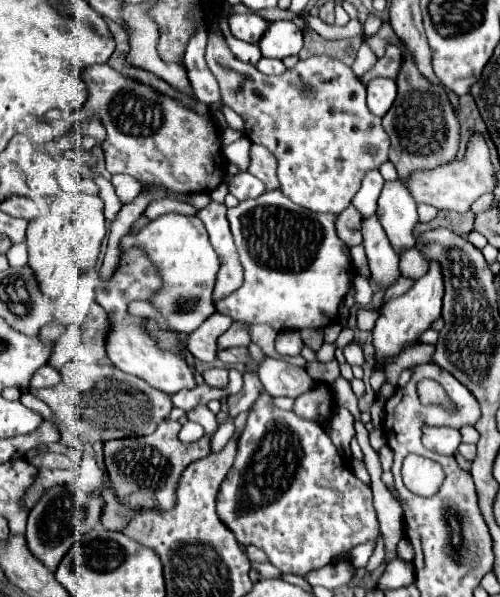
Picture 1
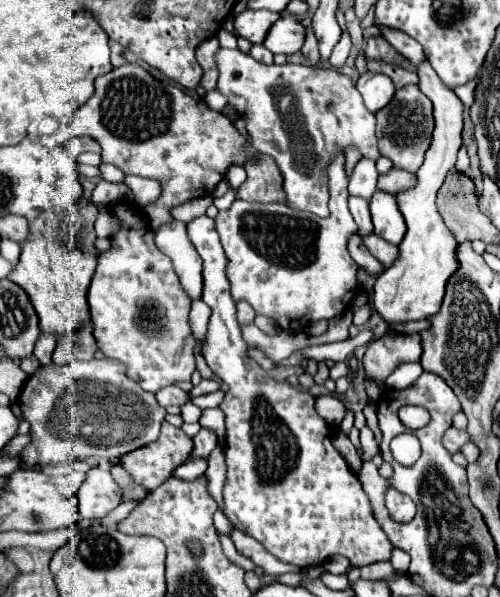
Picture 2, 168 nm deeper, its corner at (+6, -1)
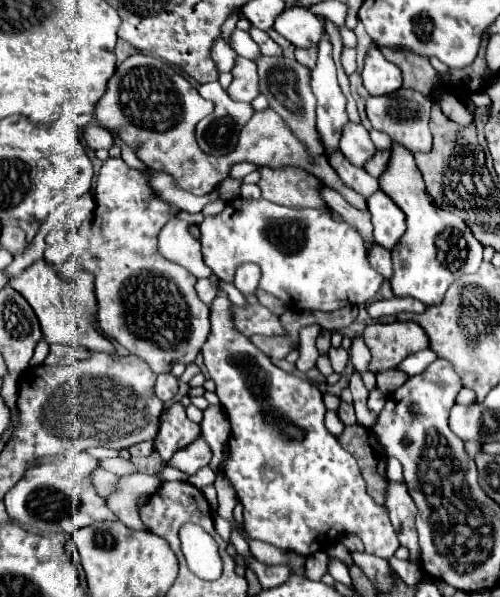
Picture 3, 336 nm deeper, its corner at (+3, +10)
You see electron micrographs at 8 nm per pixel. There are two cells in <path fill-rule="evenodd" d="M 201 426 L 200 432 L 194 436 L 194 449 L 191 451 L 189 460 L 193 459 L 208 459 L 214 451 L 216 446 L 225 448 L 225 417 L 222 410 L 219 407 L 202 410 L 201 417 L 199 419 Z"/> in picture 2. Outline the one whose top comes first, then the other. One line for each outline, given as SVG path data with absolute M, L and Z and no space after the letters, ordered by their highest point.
M219 407L202 410L199 419L201 428L208 429L216 434L218 446L225 448L225 417Z
M201 428L200 432L194 436L194 449L191 451L189 460L193 459L208 459L218 446L218 438L216 434L208 429Z

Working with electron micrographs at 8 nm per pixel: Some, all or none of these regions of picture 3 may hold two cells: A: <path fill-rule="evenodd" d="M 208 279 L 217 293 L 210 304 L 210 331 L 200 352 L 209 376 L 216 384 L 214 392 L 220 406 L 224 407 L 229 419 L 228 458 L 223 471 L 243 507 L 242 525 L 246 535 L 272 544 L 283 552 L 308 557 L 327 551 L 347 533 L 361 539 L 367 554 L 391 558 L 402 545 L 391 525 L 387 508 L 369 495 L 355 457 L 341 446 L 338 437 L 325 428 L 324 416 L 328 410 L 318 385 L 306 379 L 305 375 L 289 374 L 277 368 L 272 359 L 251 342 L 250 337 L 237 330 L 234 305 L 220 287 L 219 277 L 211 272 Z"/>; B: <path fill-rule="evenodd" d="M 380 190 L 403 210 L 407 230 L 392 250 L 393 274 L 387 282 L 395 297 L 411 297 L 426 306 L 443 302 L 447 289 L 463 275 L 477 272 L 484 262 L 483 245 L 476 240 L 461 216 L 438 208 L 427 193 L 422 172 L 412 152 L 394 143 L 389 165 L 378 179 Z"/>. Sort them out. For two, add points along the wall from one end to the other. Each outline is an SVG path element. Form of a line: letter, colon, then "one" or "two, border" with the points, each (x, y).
A: one
B: one

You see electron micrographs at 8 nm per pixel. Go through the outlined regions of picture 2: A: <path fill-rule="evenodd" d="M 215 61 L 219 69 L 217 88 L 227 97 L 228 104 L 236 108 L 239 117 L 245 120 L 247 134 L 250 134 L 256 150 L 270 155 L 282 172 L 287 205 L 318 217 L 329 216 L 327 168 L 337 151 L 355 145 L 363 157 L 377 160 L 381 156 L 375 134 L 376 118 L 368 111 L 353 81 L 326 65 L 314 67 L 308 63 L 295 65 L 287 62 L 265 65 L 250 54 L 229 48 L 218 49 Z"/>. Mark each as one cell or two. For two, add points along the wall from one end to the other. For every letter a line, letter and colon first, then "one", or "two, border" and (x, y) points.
A: one

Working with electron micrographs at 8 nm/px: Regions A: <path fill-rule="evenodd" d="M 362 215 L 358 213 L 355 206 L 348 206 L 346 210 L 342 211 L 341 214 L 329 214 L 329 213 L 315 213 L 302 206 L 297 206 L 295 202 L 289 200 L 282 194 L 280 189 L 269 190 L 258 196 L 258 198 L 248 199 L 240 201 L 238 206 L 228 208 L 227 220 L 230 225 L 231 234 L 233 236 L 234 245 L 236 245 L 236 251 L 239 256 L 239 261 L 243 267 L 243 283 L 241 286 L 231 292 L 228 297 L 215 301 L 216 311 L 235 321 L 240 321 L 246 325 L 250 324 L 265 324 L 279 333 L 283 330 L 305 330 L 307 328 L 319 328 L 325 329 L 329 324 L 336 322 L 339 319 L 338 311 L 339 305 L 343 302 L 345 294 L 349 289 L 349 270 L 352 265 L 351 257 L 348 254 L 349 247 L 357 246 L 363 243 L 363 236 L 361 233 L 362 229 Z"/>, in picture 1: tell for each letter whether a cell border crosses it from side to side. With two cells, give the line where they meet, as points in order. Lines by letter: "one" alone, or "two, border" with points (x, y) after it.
A: two, border (336, 215), (334, 218), (335, 234), (348, 247)

